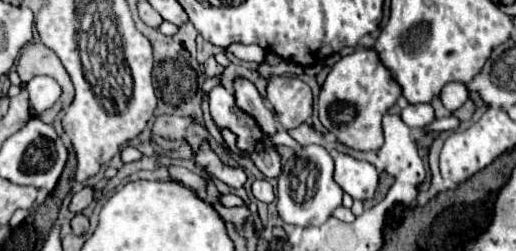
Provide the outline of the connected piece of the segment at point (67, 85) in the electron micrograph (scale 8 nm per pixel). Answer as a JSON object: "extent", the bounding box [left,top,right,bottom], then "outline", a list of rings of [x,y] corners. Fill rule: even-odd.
{"extent":[17,43,73,107],"outline":[[[33,43],[27,49],[23,49],[17,61],[17,73],[23,83],[31,81],[35,75],[53,77],[63,89],[63,97],[59,99],[59,105],[61,107],[69,105],[71,95],[73,95],[73,83],[65,67],[61,67],[61,61],[57,59],[57,55],[53,55],[53,51],[49,51],[49,47],[45,47],[43,43]]]}

